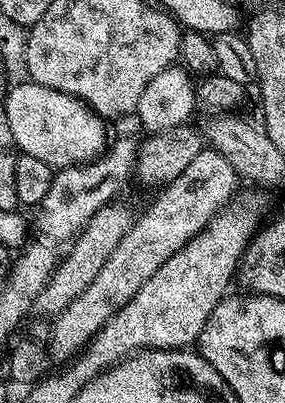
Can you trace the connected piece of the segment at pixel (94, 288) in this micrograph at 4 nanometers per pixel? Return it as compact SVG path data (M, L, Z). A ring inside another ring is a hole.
M209 148L202 150L195 162L191 162L191 166L175 178L175 182L160 189L153 205L134 221L127 234L123 234L119 246L115 246L111 258L103 262L103 270L95 274L95 282L91 282L91 286L87 286L87 290L83 290L83 294L79 294L79 298L52 321L53 333L47 343L52 359L72 361L86 344L90 344L94 334L119 310L123 310L135 294L139 294L143 282L153 277L155 270L159 270L167 258L181 252L191 238L204 232L211 218L215 218L232 201L229 199L236 194L237 183L239 177L231 162Z

